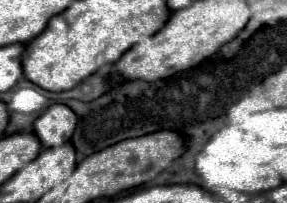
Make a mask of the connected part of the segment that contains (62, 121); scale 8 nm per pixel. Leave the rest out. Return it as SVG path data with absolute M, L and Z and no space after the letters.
M53 104L35 120L35 134L47 148L61 146L75 132L77 120L77 114L69 106Z

